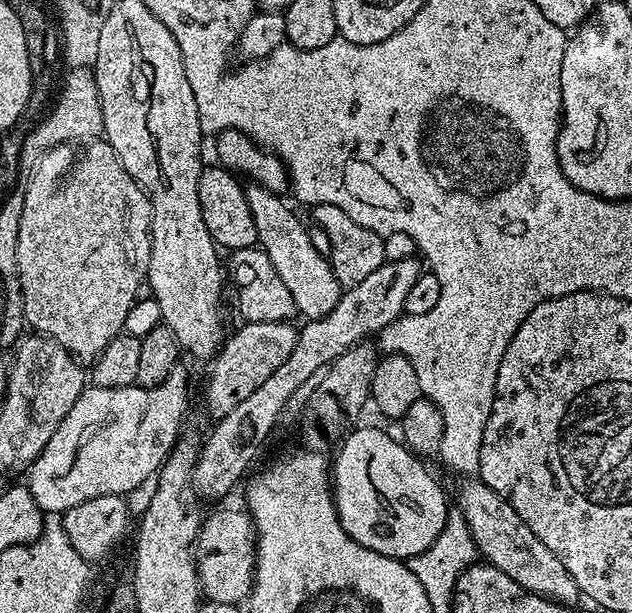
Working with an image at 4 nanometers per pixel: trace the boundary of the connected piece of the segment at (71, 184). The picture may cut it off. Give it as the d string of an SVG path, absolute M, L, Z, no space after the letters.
M95 138L83 148L86 149L75 164L75 149L61 144L45 152L29 169L18 235L18 290L22 293L24 318L37 335L64 346L79 362L93 362L104 346L123 331L125 318L139 299L137 290L147 283L150 198L124 170L116 150L106 139Z

